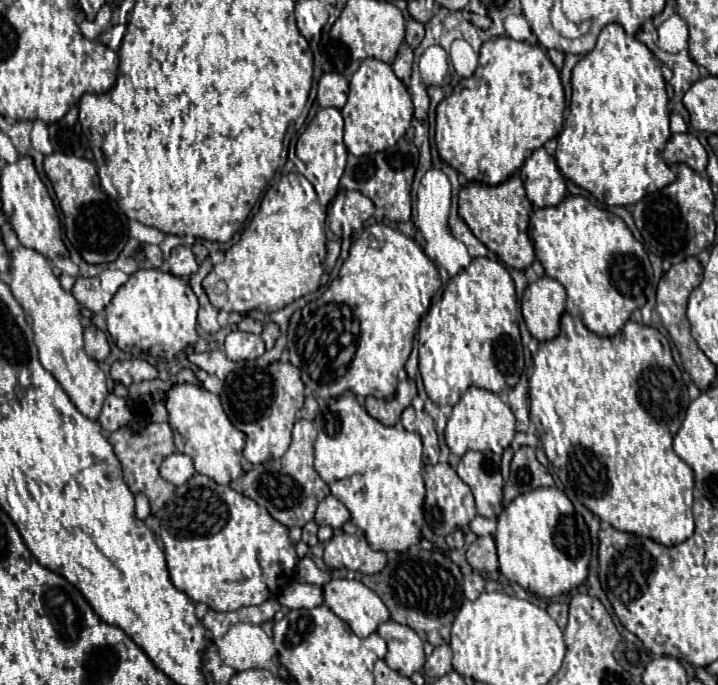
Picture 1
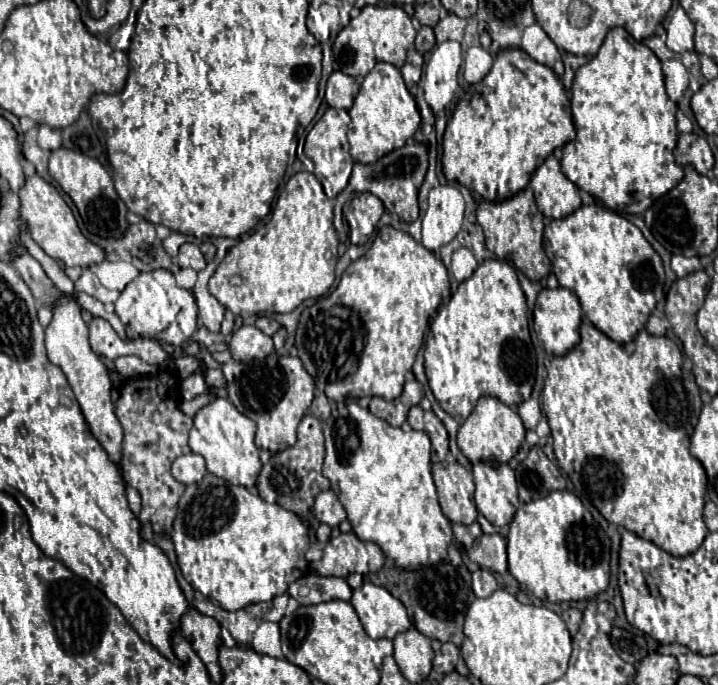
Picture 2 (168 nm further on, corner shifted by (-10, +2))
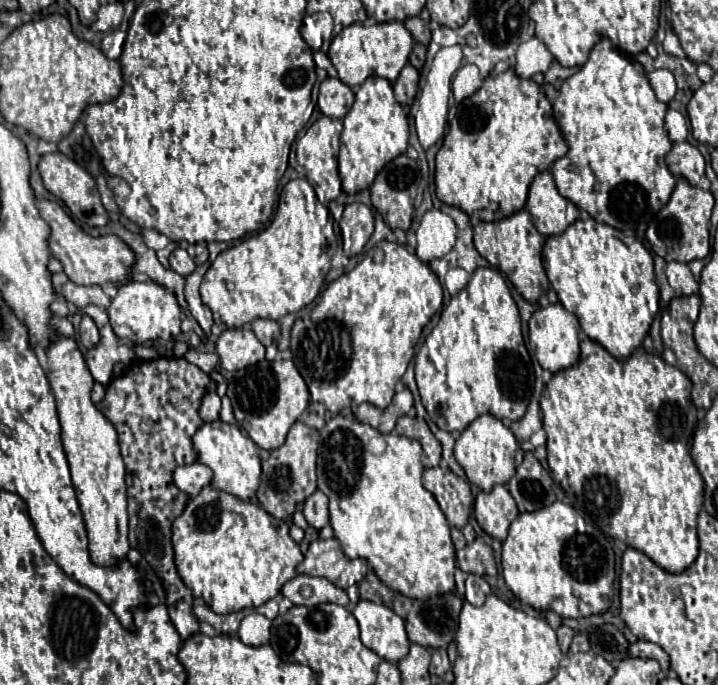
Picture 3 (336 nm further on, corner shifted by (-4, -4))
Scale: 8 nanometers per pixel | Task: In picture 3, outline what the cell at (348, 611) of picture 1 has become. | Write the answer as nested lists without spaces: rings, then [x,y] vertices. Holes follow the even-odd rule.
[[[360,600],[352,608],[354,618],[360,624],[362,644],[388,662],[398,662],[408,654],[410,640],[404,630],[404,622],[388,606]]]

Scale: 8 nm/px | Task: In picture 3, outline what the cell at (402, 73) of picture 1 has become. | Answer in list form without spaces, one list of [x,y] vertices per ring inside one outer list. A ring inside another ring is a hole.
[[[406,64],[398,76],[398,80],[392,84],[394,86],[394,94],[396,100],[400,104],[412,104],[414,96],[416,96],[416,88],[418,88],[418,70],[410,64]]]

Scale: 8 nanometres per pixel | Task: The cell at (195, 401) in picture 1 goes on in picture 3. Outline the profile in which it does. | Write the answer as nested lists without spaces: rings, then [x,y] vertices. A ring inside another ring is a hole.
[[[222,420],[204,422],[198,432],[192,438],[192,446],[196,452],[196,460],[200,464],[206,464],[214,476],[212,476],[212,488],[224,490],[228,494],[234,494],[242,500],[254,498],[258,484],[260,484],[260,458],[258,458],[258,446],[246,436],[246,432],[238,424],[228,424]]]

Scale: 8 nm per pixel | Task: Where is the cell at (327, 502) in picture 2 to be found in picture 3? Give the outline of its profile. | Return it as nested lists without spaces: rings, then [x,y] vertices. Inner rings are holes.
[[[316,490],[304,504],[304,518],[316,530],[328,526],[328,498],[324,492]]]

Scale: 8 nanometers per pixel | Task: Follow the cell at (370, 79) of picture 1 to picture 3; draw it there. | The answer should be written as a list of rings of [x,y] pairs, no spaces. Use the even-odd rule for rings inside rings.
[[[370,76],[360,84],[356,100],[348,114],[342,118],[344,130],[340,136],[340,178],[344,192],[358,192],[372,184],[374,176],[394,160],[398,154],[406,152],[408,146],[408,118],[404,108],[398,104],[392,92],[392,84],[386,78]]]

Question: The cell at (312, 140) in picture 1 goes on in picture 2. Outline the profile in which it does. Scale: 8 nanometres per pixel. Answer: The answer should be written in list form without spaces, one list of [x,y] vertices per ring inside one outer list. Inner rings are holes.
[[[328,108],[324,112],[324,116],[308,132],[304,150],[297,150],[296,154],[298,164],[300,164],[300,166],[296,167],[304,167],[304,171],[300,170],[298,172],[310,172],[310,174],[314,174],[322,182],[322,188],[324,188],[326,196],[332,200],[332,219],[336,194],[340,194],[346,188],[350,172],[352,172],[352,164],[354,164],[352,156],[348,152],[350,146],[348,146],[348,140],[346,140],[348,124],[350,124],[350,116],[348,116],[346,110]]]

